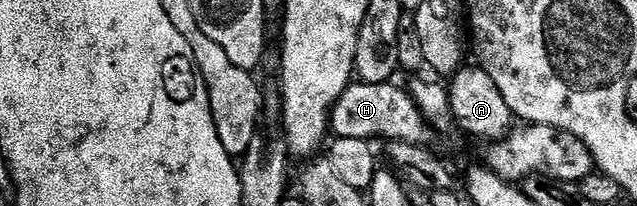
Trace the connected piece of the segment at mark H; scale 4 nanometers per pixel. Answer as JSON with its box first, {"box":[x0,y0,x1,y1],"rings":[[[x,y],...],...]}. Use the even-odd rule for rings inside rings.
{"box":[329,82,431,145],"rings":[[[397,82],[387,84],[350,83],[347,90],[335,102],[329,114],[329,127],[336,138],[359,138],[372,141],[378,136],[384,142],[402,140],[412,144],[428,145],[431,129],[417,108],[412,95]]]}

